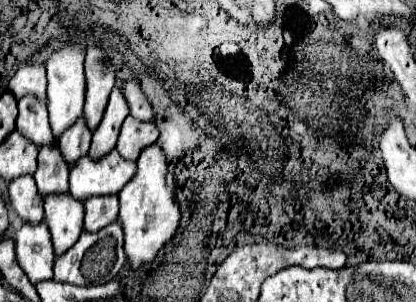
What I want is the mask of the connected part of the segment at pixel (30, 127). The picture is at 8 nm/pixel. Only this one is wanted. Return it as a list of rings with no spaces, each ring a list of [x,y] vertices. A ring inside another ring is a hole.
[[[21,98],[17,132],[23,138],[31,140],[37,148],[51,146],[55,136],[51,134],[51,126],[47,120],[47,106],[41,102],[35,102],[35,98]]]

